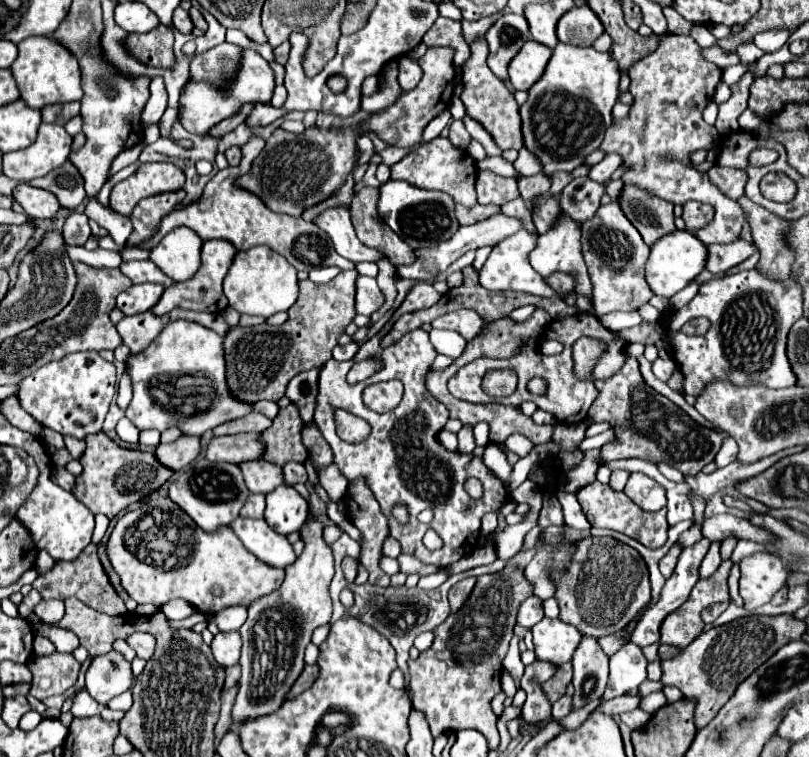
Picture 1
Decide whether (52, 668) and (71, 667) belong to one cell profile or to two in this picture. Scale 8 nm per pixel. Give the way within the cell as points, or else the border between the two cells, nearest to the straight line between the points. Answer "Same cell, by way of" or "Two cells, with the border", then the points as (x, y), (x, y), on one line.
Same cell, by way of (61, 666)

